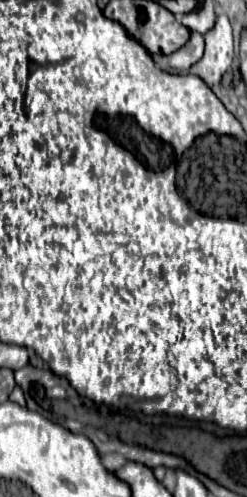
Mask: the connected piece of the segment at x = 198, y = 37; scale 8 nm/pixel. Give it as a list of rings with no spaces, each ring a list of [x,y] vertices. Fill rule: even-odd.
[[[191,33],[189,41],[187,41],[181,49],[177,49],[175,53],[169,55],[171,67],[185,71],[185,69],[189,69],[195,61],[199,61],[201,55],[203,55],[203,35],[201,35],[201,33]]]

